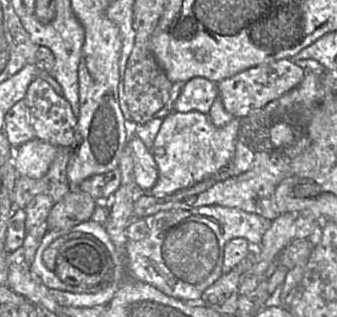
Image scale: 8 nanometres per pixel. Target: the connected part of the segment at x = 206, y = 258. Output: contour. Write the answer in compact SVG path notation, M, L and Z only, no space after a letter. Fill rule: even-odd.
M220 205L162 210L153 216L144 218L150 225L147 235L141 240L128 240L126 245L127 272L132 278L153 285L168 297L178 298L182 301L200 301L203 292L220 278L223 274L224 248L229 240L242 237L253 245L260 245L267 225L271 222L258 214Z

